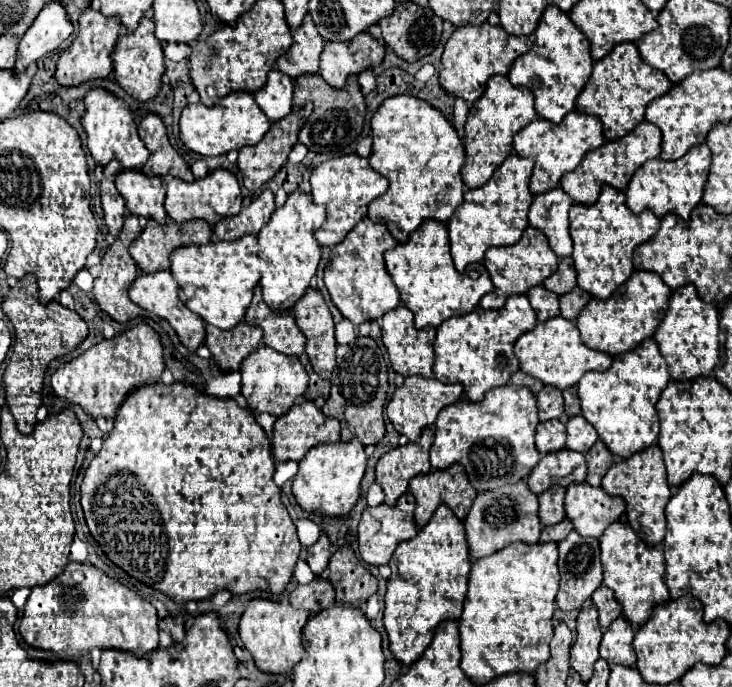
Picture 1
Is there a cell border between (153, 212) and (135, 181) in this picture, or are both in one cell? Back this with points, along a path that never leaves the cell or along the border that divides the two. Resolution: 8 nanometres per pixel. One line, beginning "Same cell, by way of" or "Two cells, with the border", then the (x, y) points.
Same cell, by way of (148, 196)

